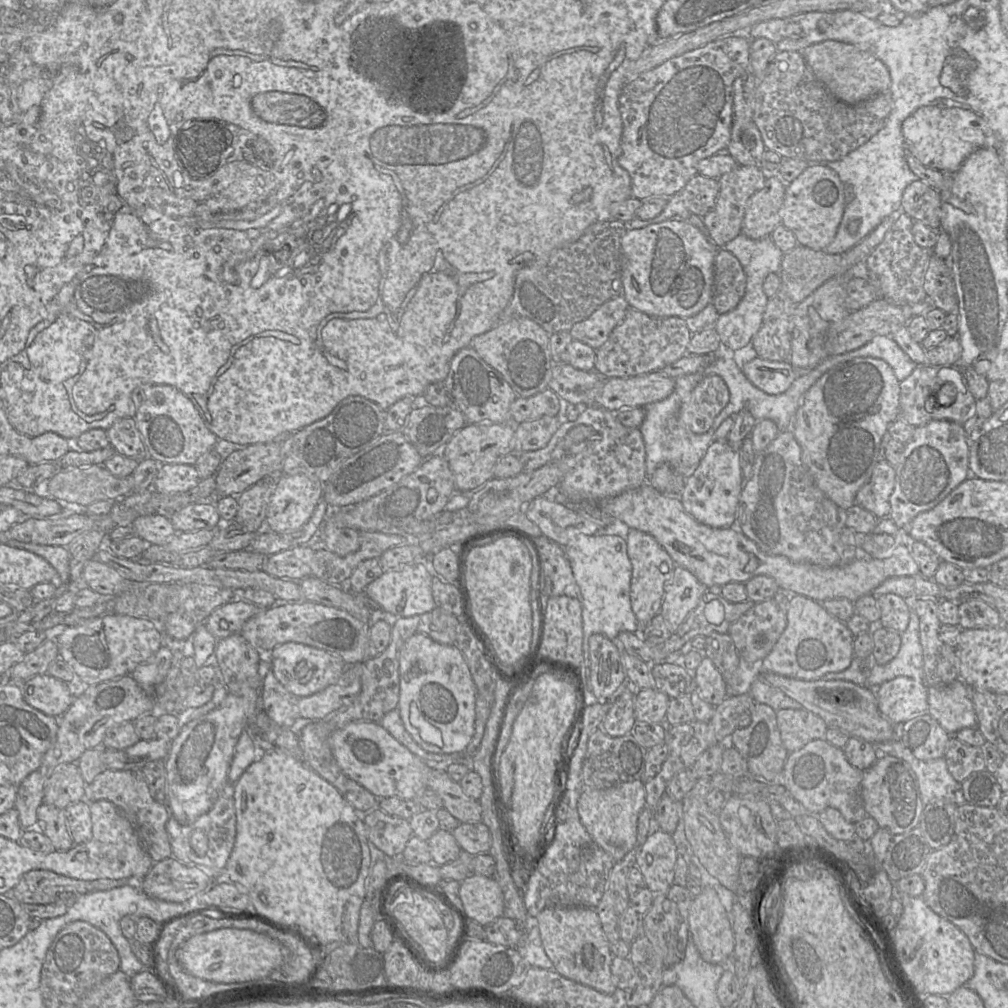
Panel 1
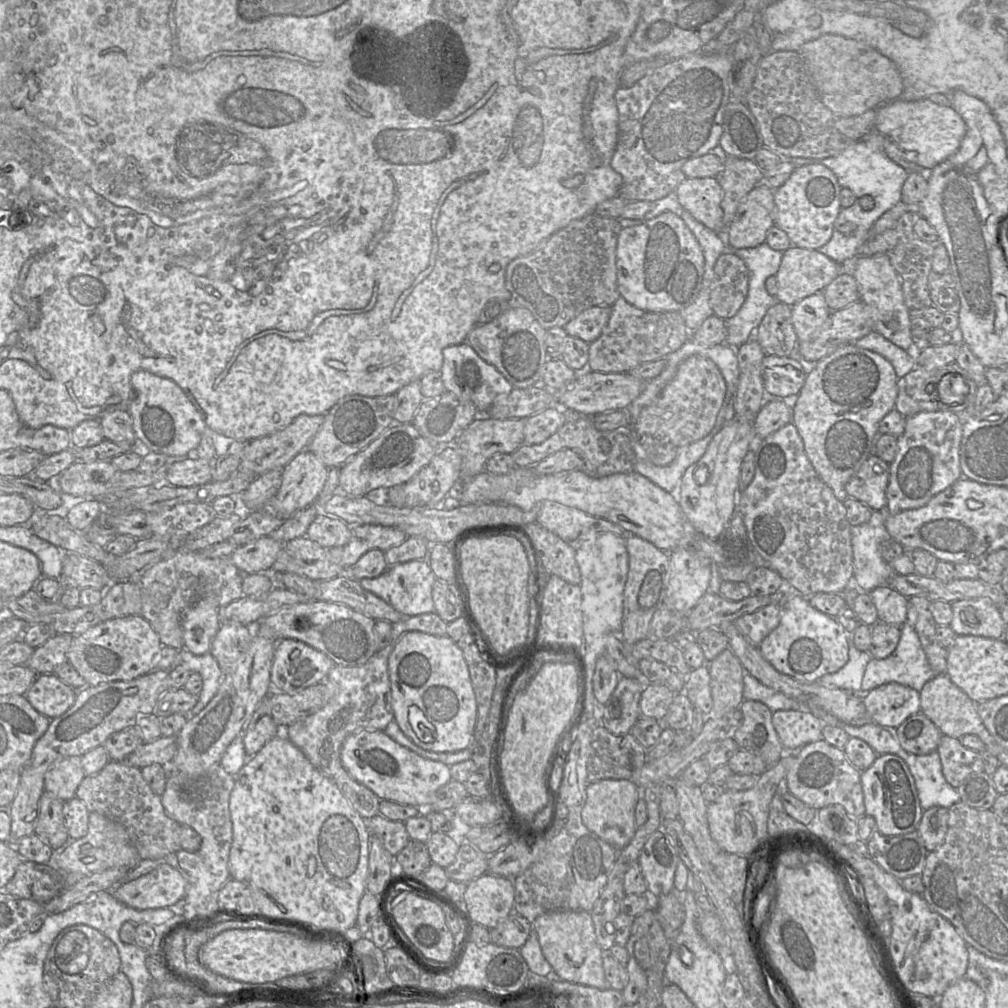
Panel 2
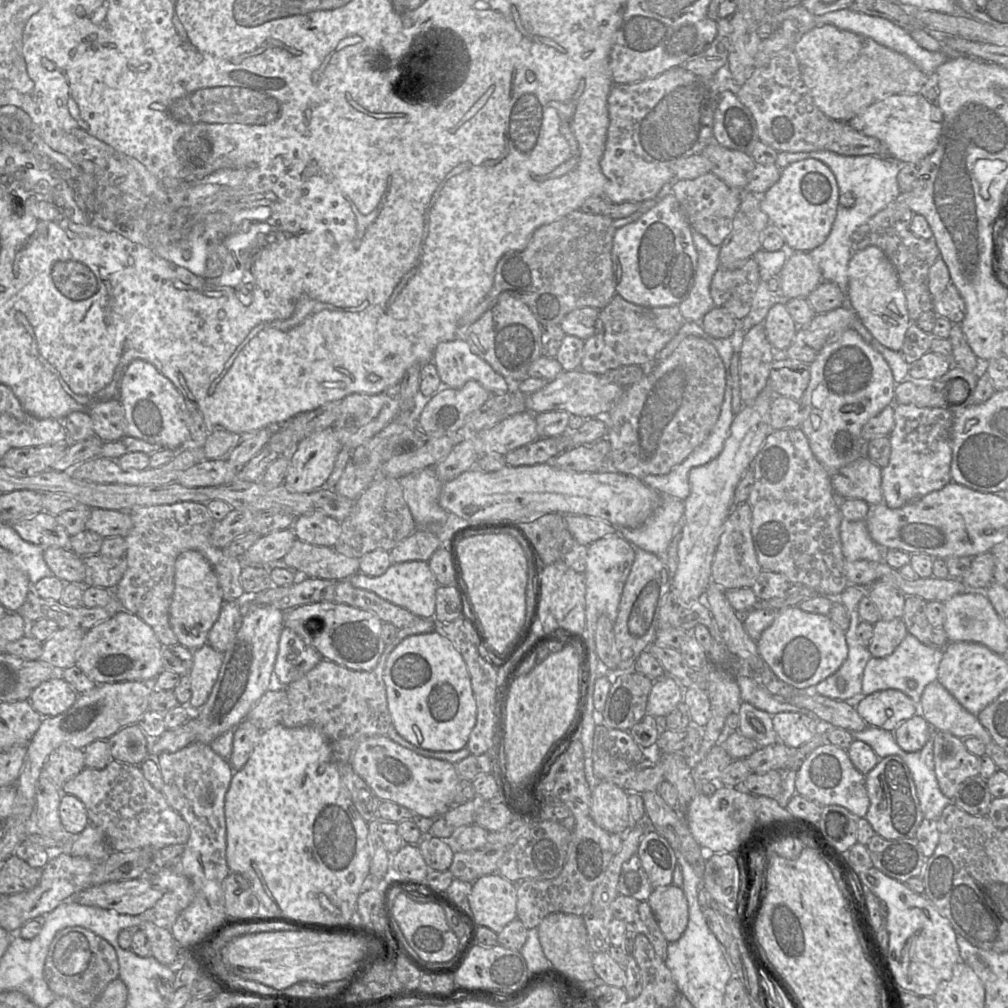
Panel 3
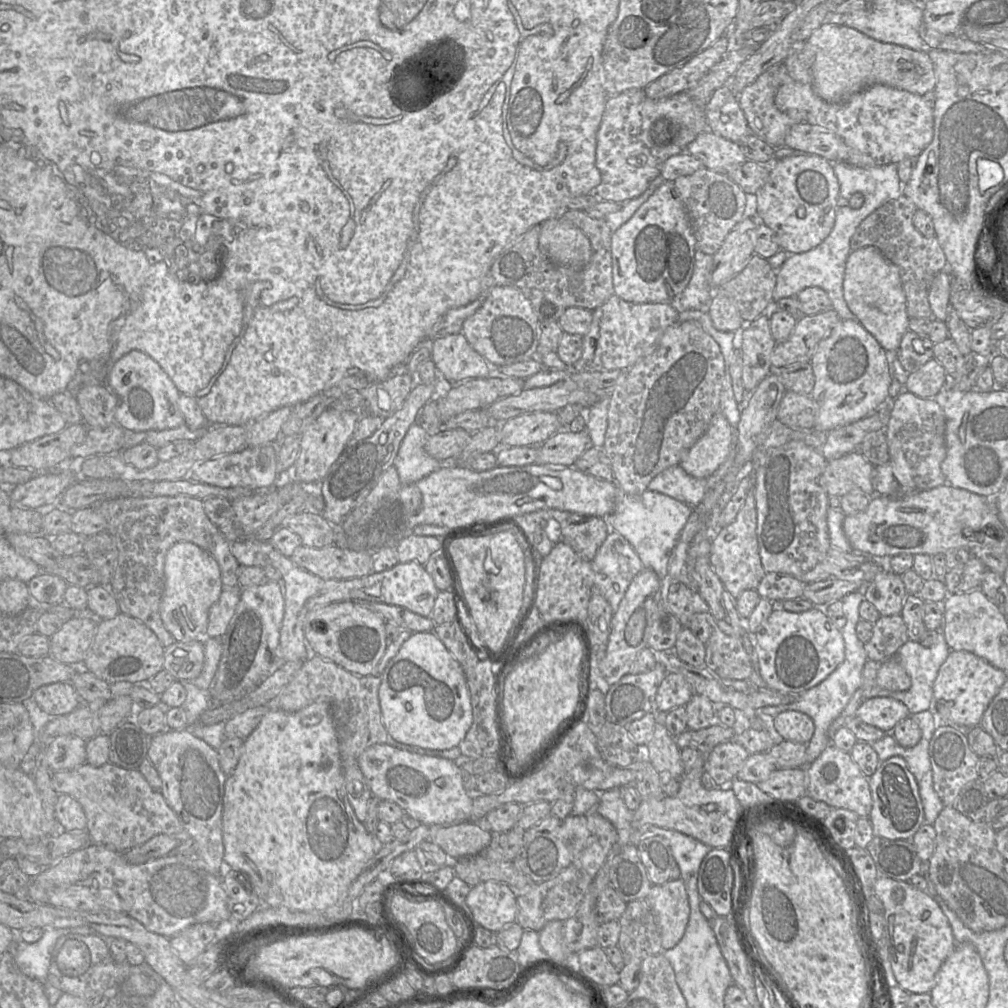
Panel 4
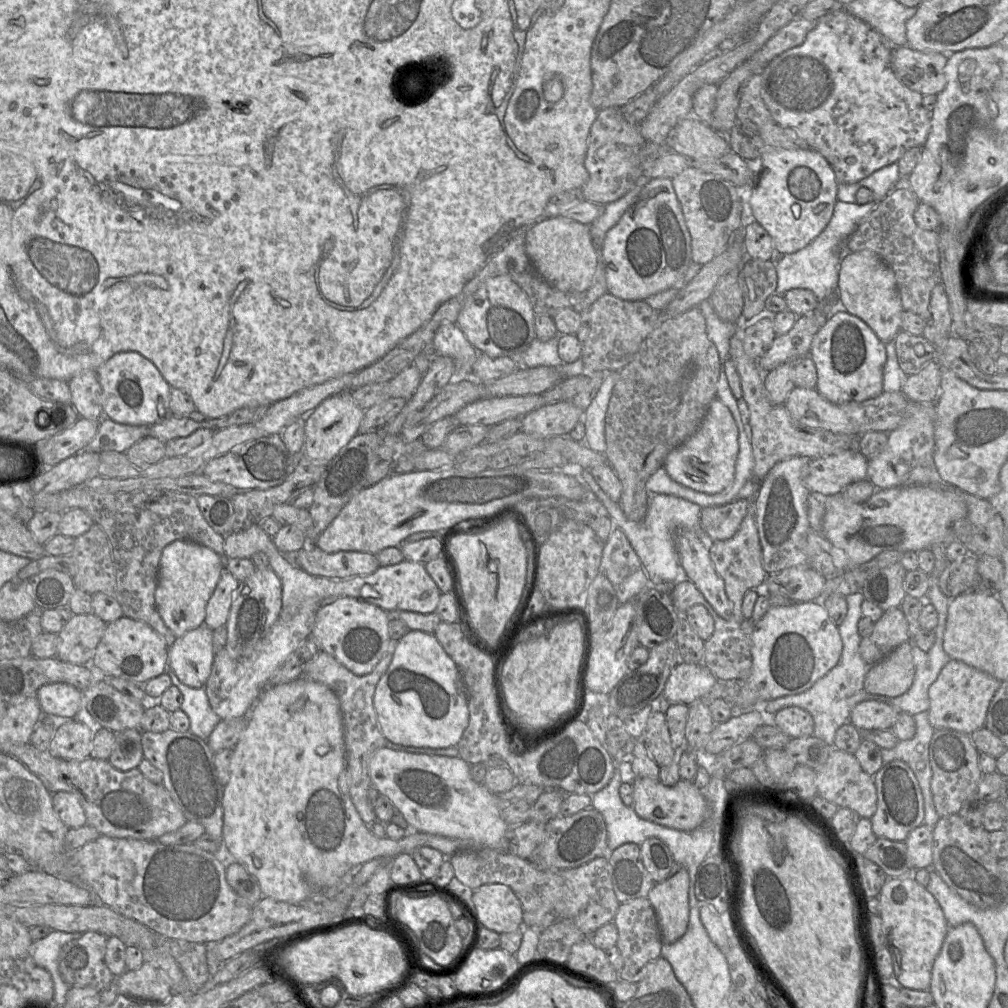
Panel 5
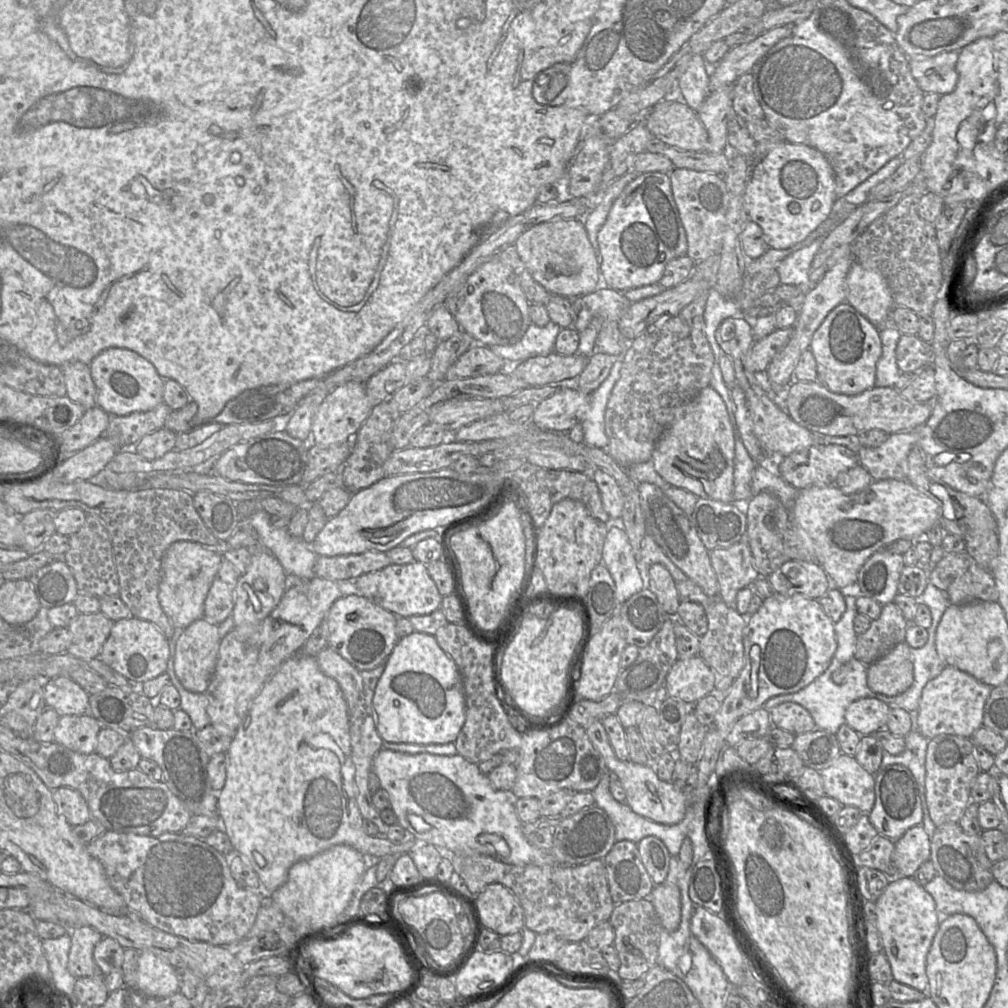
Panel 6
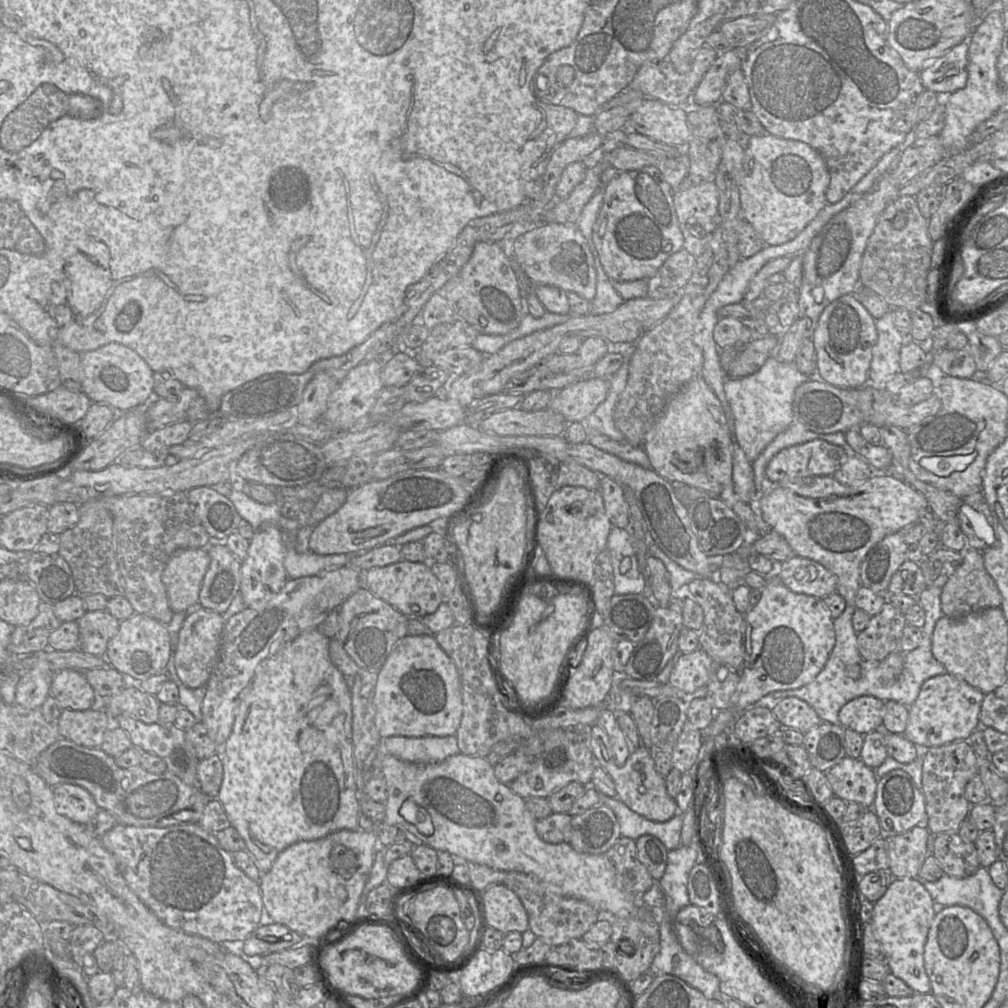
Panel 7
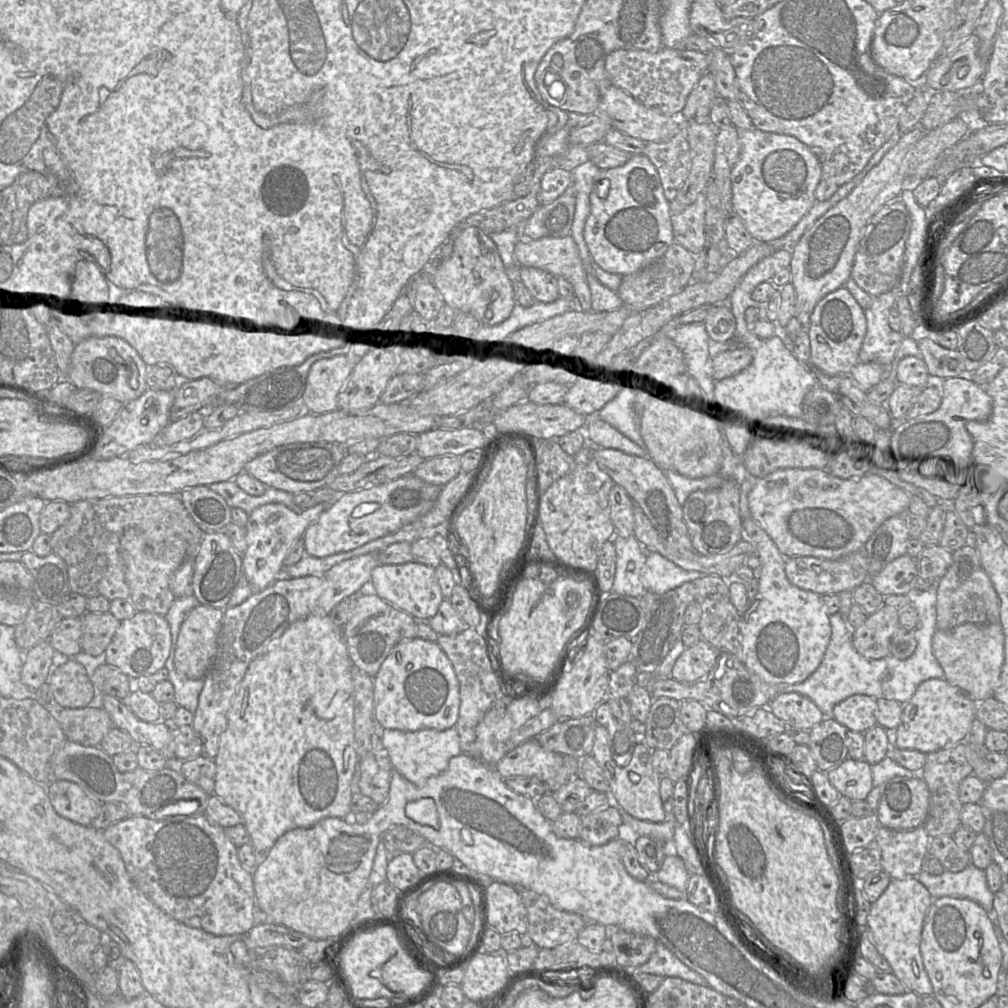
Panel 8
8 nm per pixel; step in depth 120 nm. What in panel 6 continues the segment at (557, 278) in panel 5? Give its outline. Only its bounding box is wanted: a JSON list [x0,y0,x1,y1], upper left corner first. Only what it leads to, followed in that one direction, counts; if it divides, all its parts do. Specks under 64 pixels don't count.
[514,219,605,299]

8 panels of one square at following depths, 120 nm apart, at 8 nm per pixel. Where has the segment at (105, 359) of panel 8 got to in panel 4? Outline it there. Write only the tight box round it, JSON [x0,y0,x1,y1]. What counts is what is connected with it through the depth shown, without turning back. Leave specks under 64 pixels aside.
[106,350,185,430]

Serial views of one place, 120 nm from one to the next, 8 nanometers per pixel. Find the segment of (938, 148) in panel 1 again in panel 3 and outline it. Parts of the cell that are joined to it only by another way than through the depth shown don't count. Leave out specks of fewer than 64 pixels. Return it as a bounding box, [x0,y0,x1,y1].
[848,93,943,164]

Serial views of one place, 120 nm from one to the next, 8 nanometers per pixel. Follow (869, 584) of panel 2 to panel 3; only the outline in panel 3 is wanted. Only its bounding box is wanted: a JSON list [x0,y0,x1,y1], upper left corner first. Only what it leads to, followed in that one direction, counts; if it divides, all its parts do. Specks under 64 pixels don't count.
[840,518,882,562]

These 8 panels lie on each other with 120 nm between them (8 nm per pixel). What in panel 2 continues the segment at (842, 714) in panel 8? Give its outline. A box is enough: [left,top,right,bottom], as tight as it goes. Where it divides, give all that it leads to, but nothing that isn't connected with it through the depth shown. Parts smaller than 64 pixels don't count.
[863,682,921,728]

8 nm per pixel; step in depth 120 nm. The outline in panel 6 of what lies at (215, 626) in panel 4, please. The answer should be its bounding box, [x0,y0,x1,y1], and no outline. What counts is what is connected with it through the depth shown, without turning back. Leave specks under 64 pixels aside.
[204,558,241,625]

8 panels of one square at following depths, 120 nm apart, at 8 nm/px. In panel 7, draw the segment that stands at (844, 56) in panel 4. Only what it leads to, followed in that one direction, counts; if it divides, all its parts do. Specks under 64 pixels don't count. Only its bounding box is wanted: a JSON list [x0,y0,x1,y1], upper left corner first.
[919,40,969,93]

